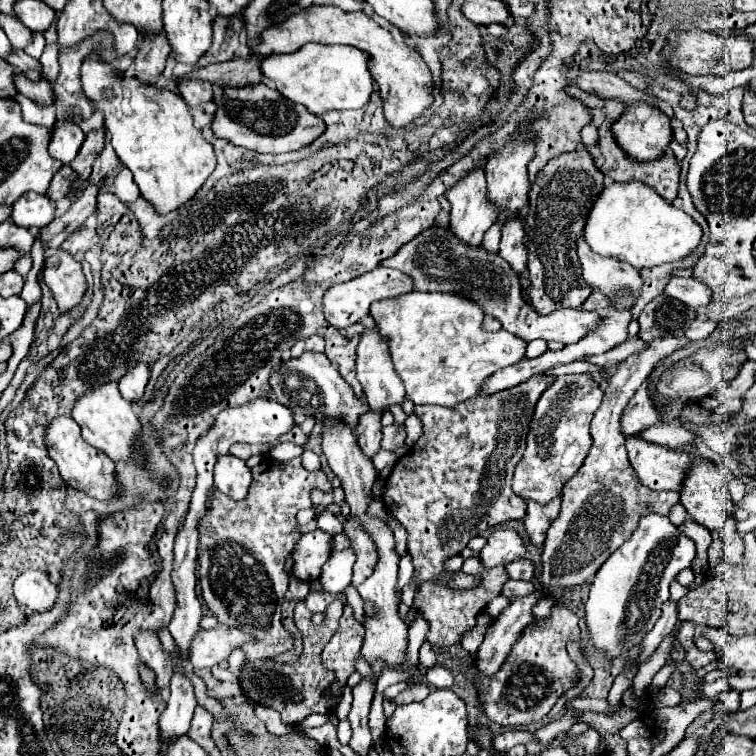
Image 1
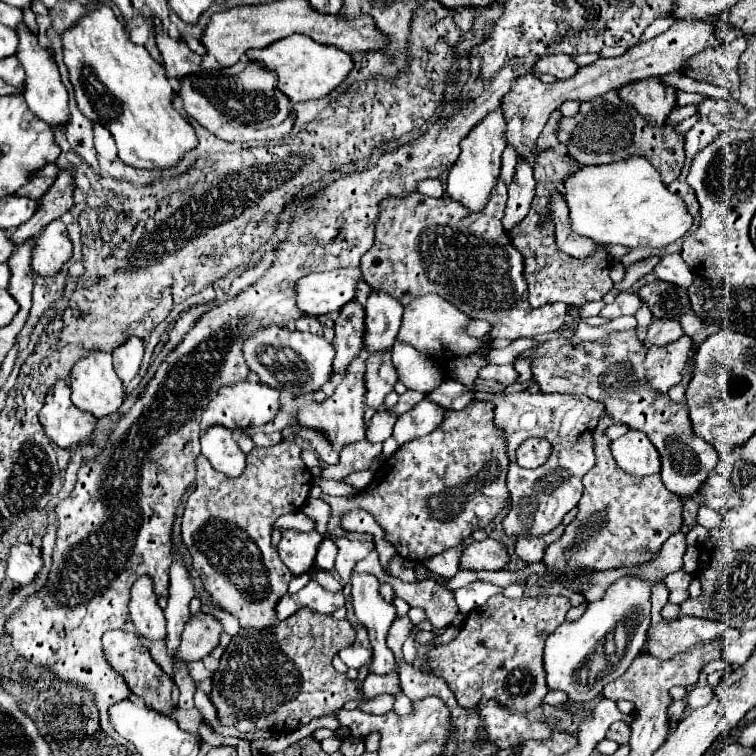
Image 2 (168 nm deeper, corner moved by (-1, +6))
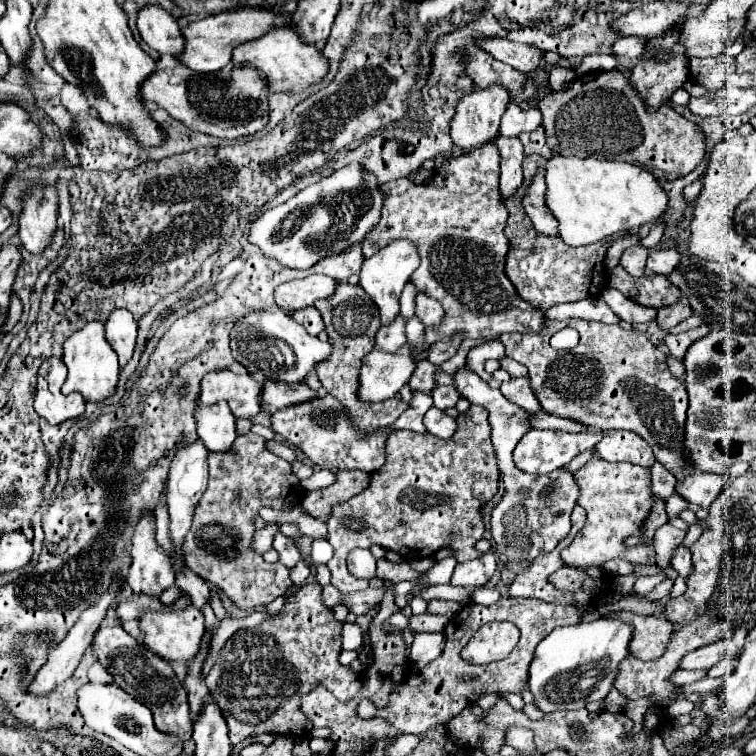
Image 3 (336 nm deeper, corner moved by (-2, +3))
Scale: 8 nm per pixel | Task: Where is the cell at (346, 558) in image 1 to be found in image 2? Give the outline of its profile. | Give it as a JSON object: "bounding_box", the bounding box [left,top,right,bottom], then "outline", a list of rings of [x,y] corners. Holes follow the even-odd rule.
{"bounding_box":[316,540,338,570],"outline":[[[324,540],[318,548],[318,556],[316,556],[316,566],[324,568],[324,570],[334,570],[334,560],[338,554],[338,546],[332,540]]]}

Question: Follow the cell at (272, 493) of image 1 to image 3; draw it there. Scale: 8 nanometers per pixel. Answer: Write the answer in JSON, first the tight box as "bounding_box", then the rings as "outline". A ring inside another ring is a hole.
{"bounding_box":[183,433,303,609],"outline":[[[255,433],[239,435],[227,453],[210,452],[208,466],[209,485],[195,507],[193,525],[183,541],[187,567],[219,587],[241,609],[257,609],[283,595],[293,583],[285,565],[265,563],[261,555],[251,551],[249,545],[255,533],[251,521],[261,507],[285,509],[289,503],[300,501],[303,491],[295,485],[291,465],[269,453],[263,437]]]}

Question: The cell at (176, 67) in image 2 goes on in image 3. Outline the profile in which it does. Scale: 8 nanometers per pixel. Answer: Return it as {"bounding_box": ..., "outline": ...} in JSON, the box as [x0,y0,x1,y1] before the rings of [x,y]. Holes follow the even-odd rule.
{"bounding_box":[137,5,183,57],"outline":[[[143,5],[137,11],[141,39],[155,51],[177,57],[183,51],[183,35],[177,19],[161,5]]]}

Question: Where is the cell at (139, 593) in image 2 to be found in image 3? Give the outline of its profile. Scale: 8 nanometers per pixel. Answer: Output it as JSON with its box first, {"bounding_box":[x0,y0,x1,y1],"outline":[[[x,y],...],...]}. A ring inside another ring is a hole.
{"bounding_box":[127,513,175,597],"outline":[[[143,513],[133,533],[131,567],[127,583],[135,593],[147,593],[159,597],[159,593],[175,583],[169,555],[159,549],[155,539],[155,517]]]}

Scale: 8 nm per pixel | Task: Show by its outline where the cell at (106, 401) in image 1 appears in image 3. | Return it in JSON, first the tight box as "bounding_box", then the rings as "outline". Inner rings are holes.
{"bounding_box":[63,321,119,401],"outline":[[[89,321],[81,327],[81,331],[75,331],[69,339],[65,339],[63,345],[63,361],[69,369],[67,381],[63,383],[63,393],[69,395],[71,391],[79,391],[87,401],[103,401],[105,397],[113,395],[115,385],[117,385],[117,375],[119,375],[119,361],[117,361],[117,353],[111,349],[111,345],[105,341],[105,329],[101,321]]]}

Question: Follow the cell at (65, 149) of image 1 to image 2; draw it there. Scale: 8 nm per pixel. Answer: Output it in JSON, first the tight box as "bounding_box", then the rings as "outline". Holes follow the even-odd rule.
{"bounding_box":[16,24,68,128],"outline":[[[24,24],[18,28],[18,36],[20,36],[20,46],[16,58],[20,58],[20,64],[26,70],[26,84],[24,84],[26,104],[40,120],[48,122],[48,126],[64,128],[68,124],[68,90],[60,82],[58,68],[48,56],[48,52],[38,46],[36,36],[32,36]]]}

